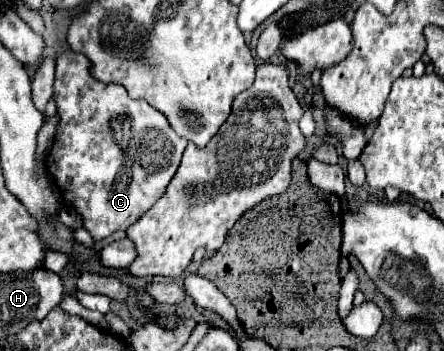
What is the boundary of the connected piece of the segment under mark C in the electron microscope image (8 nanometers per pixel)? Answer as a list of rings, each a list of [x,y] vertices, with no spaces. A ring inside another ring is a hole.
[[[68,49],[56,57],[52,99],[60,121],[52,151],[46,157],[46,171],[60,189],[64,203],[82,217],[82,227],[94,241],[100,241],[118,229],[124,231],[134,225],[162,197],[162,193],[166,193],[188,141],[178,137],[166,117],[152,105],[132,99],[122,85],[104,85],[94,81],[88,69],[90,61],[82,53]]]

